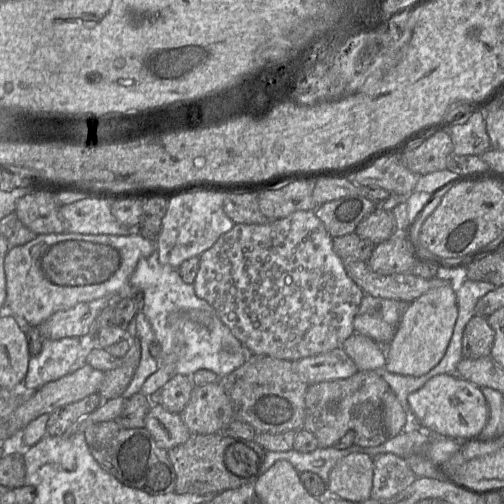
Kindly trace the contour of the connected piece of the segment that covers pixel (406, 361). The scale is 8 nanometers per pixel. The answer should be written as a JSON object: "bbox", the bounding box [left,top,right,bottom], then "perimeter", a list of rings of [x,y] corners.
{"bbox":[385,284,458,377],"perimeter":[[[448,284],[430,289],[406,305],[393,340],[385,345],[387,371],[418,377],[428,373],[442,360],[458,316],[455,286]]]}

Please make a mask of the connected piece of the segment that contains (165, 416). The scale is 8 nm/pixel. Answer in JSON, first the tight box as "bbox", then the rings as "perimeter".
{"bbox":[144,403,191,451],"perimeter":[[[159,403],[149,409],[144,427],[155,442],[167,451],[184,444],[191,436],[180,414],[168,411]]]}

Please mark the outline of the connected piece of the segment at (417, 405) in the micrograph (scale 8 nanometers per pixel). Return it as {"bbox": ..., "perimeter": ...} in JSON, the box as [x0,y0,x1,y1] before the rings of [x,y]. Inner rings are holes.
{"bbox":[407,374,489,441],"perimeter":[[[440,374],[407,397],[416,422],[433,433],[459,441],[475,439],[487,424],[489,409],[480,387],[451,374]]]}

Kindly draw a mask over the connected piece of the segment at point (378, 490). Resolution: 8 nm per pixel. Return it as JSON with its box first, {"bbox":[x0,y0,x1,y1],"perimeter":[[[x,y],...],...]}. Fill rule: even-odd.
{"bbox":[371,453,417,499],"perimeter":[[[392,453],[378,454],[372,460],[374,471],[371,499],[393,498],[417,478],[406,460]]]}

